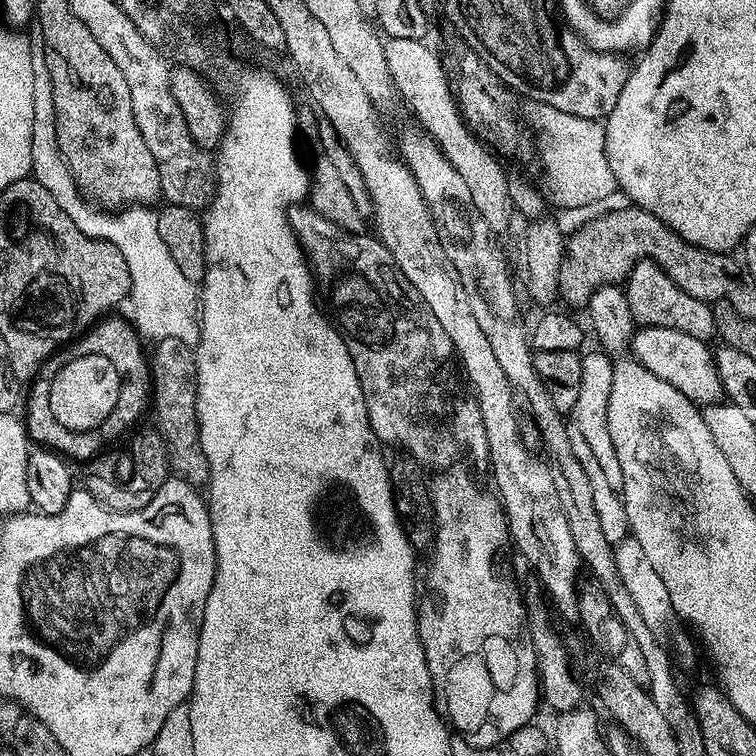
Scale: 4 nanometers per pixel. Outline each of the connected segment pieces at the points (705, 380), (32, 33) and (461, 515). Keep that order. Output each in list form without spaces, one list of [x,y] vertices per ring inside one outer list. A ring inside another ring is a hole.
[[[640,326],[635,329],[630,339],[631,359],[637,360],[650,374],[662,378],[662,382],[670,382],[686,398],[697,406],[717,403],[724,396],[724,386],[716,369],[716,361],[709,345],[698,338],[690,338],[690,334],[682,334],[682,330],[674,330],[664,326]]]
[[[32,19],[26,26],[31,62],[33,63],[34,91],[34,130],[30,133],[31,179],[37,180],[54,197],[54,202],[70,214],[70,222],[95,240],[108,240],[126,258],[130,270],[130,305],[132,304],[131,323],[141,337],[155,342],[162,338],[178,338],[178,342],[196,345],[200,341],[200,309],[198,307],[198,288],[185,278],[182,270],[170,258],[170,250],[158,238],[158,218],[156,212],[148,206],[128,206],[123,210],[105,210],[89,202],[80,195],[80,188],[72,180],[68,164],[58,150],[56,137],[56,115],[54,114],[53,83],[49,66],[46,65],[45,38],[42,22]]]
[[[460,467],[437,471],[430,480],[434,521],[432,565],[428,568],[428,593],[425,596],[423,593],[418,604],[418,627],[432,679],[432,695],[447,723],[455,731],[457,728],[459,739],[470,746],[496,748],[518,726],[533,723],[532,715],[542,704],[540,675],[536,669],[530,615],[524,609],[520,588],[496,569],[496,555],[510,540],[504,505],[489,489],[488,493],[479,488],[475,478]]]

